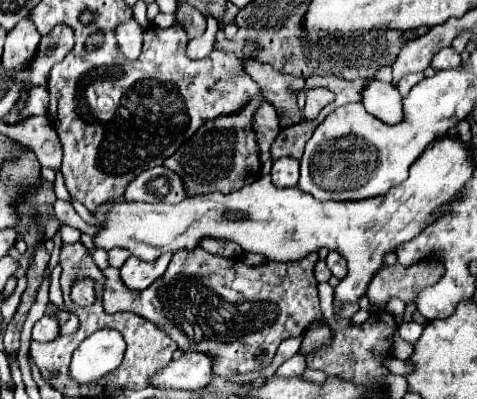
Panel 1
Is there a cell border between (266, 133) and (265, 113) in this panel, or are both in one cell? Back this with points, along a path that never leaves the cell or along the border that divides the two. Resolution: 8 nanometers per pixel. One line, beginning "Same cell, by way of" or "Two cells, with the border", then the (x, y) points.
Same cell, by way of (265, 123)

